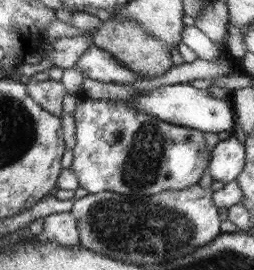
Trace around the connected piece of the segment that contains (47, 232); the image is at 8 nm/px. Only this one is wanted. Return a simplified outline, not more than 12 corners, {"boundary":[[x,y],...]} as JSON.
{"boundary":[[71,212],[44,218],[42,241],[67,247],[80,244]]}

